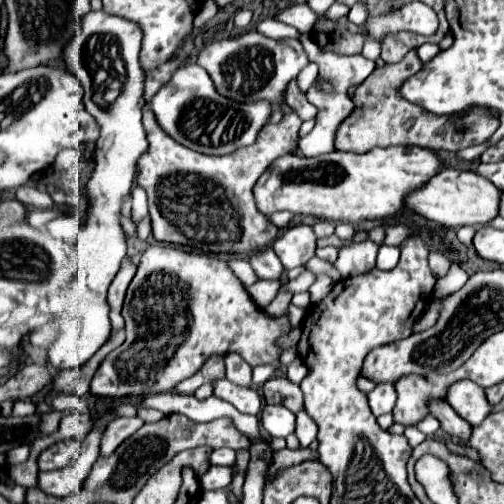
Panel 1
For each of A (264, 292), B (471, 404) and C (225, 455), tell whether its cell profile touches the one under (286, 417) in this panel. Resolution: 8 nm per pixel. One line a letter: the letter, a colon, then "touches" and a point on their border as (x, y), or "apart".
A: apart
B: apart
C: apart

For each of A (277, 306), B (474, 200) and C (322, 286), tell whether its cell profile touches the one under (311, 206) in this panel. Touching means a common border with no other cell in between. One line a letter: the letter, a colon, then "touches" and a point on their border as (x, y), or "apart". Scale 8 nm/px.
A: apart
B: touches (420, 187)
C: apart

